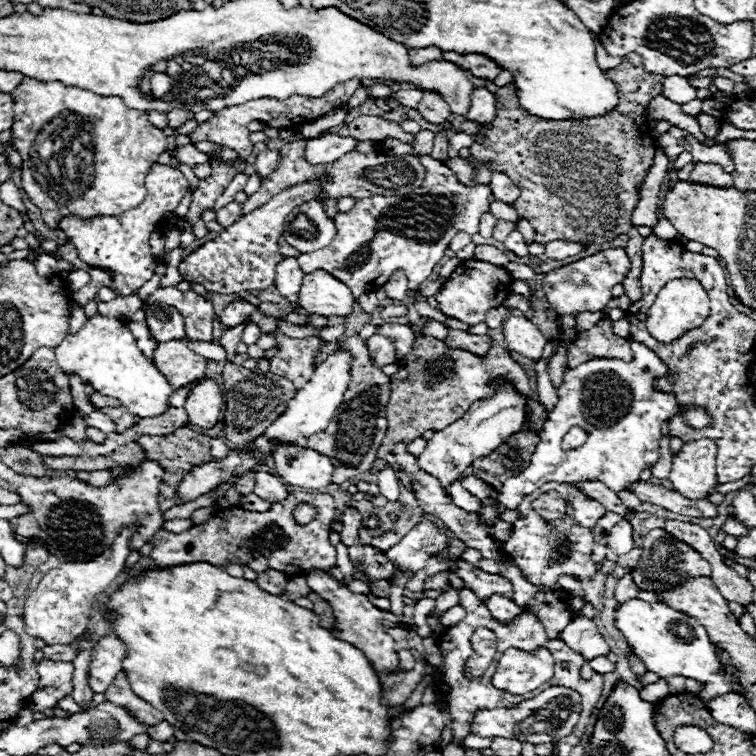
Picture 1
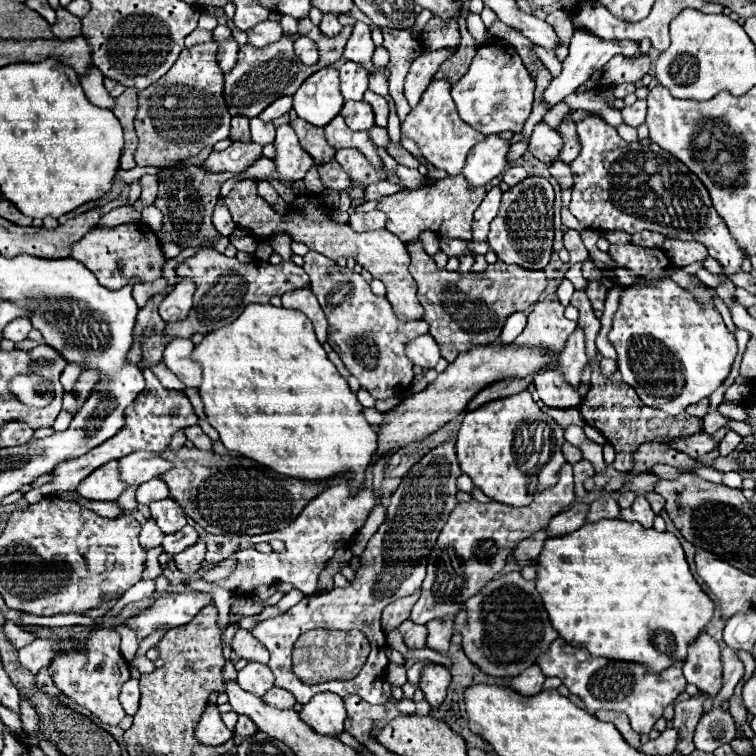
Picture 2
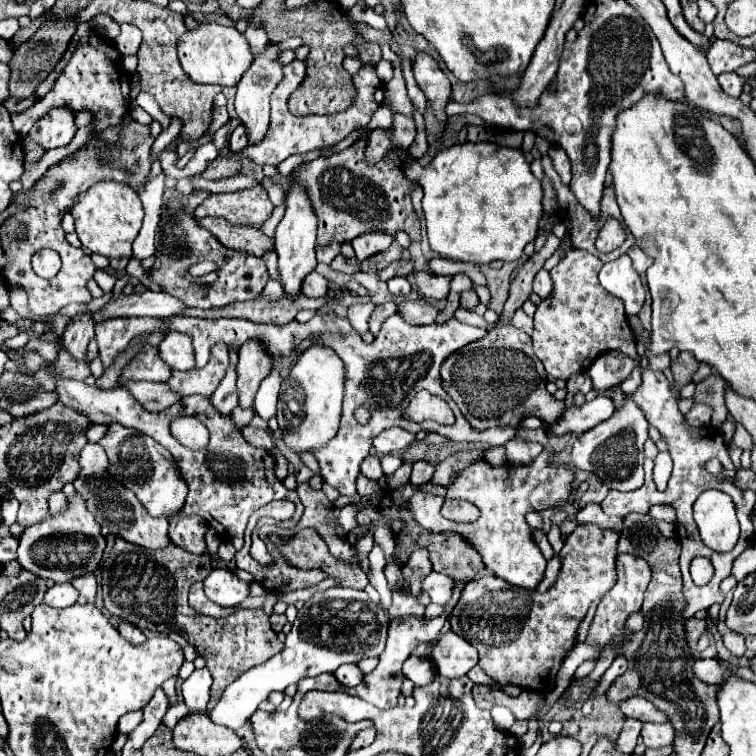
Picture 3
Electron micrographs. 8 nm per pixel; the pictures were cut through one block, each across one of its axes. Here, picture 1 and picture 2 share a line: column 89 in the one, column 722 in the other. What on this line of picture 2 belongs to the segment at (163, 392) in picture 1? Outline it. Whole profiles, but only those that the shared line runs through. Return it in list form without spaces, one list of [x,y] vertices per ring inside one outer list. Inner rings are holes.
[[[674,280],[624,288],[608,338],[618,352],[618,370],[622,380],[638,392],[646,406],[658,408],[666,414],[682,414],[686,406],[708,398],[730,376],[736,358],[736,338],[726,330],[718,310],[700,306],[694,296]]]

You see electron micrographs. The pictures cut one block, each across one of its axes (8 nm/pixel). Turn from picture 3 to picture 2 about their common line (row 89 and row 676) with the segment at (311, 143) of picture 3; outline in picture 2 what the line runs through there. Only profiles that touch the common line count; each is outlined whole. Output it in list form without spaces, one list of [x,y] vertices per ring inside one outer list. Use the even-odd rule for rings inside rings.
[[[450,440],[450,442],[444,442],[442,446],[432,448],[408,470],[398,490],[390,496],[386,522],[368,542],[360,558],[362,566],[356,570],[354,580],[350,580],[344,588],[334,588],[332,592],[326,592],[326,594],[318,594],[318,596],[310,594],[304,600],[300,600],[296,606],[292,606],[288,612],[276,618],[266,618],[252,630],[252,634],[270,650],[268,666],[274,670],[276,686],[290,690],[300,704],[310,702],[310,698],[318,694],[318,690],[330,690],[342,698],[354,694],[364,698],[370,704],[386,702],[386,696],[382,692],[382,682],[384,682],[384,670],[388,666],[388,656],[384,650],[386,634],[380,626],[380,614],[390,602],[416,592],[416,588],[422,584],[426,576],[428,556],[438,540],[438,534],[448,522],[450,512],[458,504],[458,498],[456,498],[458,476],[460,476],[460,466],[456,460],[454,442]],[[314,628],[344,630],[344,632],[356,628],[370,640],[372,650],[368,656],[368,664],[360,670],[356,678],[348,682],[326,682],[322,686],[306,686],[294,676],[292,646],[304,632]]]

